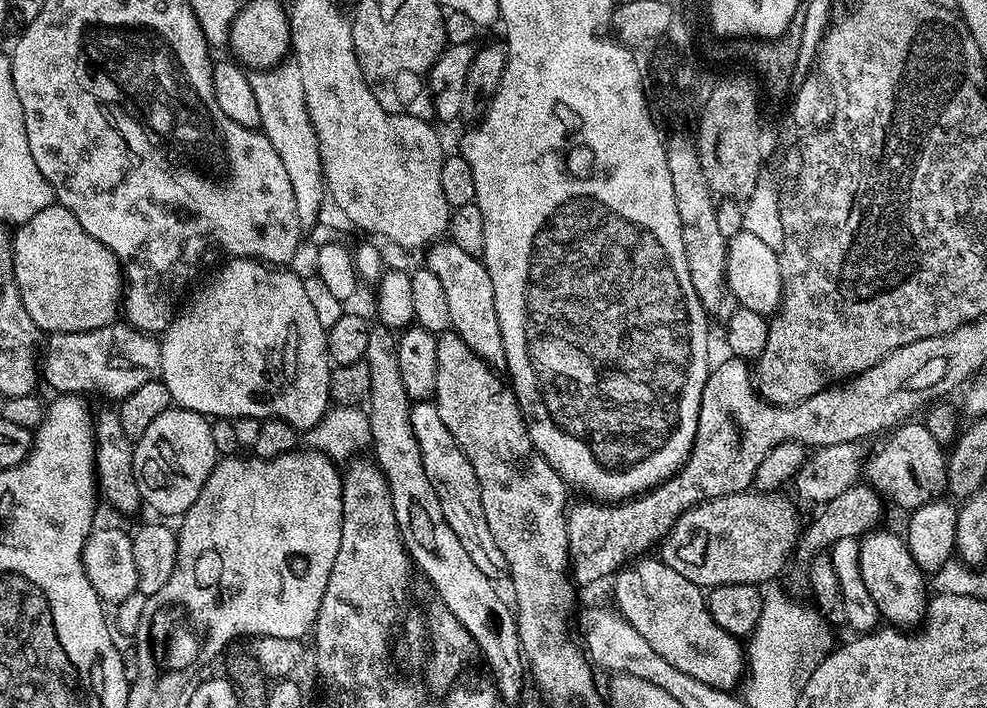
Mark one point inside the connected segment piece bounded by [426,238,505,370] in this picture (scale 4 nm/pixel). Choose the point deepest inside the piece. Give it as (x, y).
(465, 279)

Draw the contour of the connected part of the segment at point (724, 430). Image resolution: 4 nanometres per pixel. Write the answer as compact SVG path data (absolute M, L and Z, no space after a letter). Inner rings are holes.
M727 358L720 365L713 367L709 371L708 377L706 378L706 386L702 386L702 402L700 403L700 409L698 410L698 426L695 430L695 442L692 444L691 454L686 459L683 467L680 468L675 475L665 480L659 486L633 498L623 502L608 503L608 502L584 502L588 504L576 504L573 503L568 509L568 562L570 565L570 576L577 585L580 584L592 584L595 580L600 580L603 576L611 577L613 574L620 572L625 565L629 563L633 558L639 557L652 543L659 541L665 537L667 533L673 528L673 524L684 515L686 511L692 507L704 503L710 499L716 497L722 497L724 495L730 495L732 493L738 493L747 491L753 480L753 475L756 473L759 463L762 462L763 458L766 458L766 454L780 444L784 444L786 441L794 441L796 443L803 444L806 448L816 448L816 436L810 436L810 428L784 428L784 420L788 420L788 416L784 416L784 406L777 406L768 403L760 397L757 385L754 383L754 372L750 367L749 361L742 360L739 358Z

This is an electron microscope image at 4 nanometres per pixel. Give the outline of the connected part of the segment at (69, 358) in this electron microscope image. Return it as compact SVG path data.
M117 322L114 324L107 324L102 326L98 330L86 330L85 332L53 332L47 337L48 340L43 341L42 344L42 380L49 384L53 388L53 393L56 394L86 394L91 388L92 384L97 384L100 387L100 392L104 396L116 396L119 397L121 394L127 394L132 392L138 386L142 386L142 382L148 382L150 380L157 379L158 373L160 372L160 346L161 341L157 339L155 335L139 332L136 328L132 327L127 322Z

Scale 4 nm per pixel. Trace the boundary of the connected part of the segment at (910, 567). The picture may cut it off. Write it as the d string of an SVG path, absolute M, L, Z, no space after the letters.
M872 530L860 540L860 553L858 554L858 566L862 566L862 582L870 598L874 598L874 606L878 606L881 621L887 622L897 630L912 630L923 621L930 591L924 585L925 573L915 564L914 558L908 549L908 543L900 532L880 532Z

